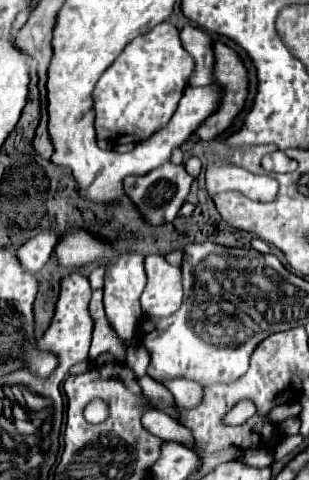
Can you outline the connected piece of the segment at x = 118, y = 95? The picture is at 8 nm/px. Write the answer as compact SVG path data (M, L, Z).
M161 23L153 27L149 33L135 37L125 51L115 59L115 63L101 75L97 81L93 99L95 99L95 129L97 129L97 139L107 139L113 145L117 143L139 143L151 137L157 129L167 125L171 119L183 89L187 87L187 79L193 73L193 59L191 55L181 47L179 41L179 31L171 23Z

